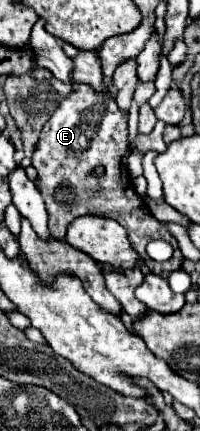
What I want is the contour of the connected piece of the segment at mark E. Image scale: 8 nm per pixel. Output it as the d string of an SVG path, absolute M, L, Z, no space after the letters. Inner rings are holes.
M86 83L74 85L72 93L58 105L54 115L40 131L38 147L32 155L32 167L38 171L36 187L44 197L46 211L50 215L50 237L64 241L66 229L72 219L82 215L98 215L118 221L126 231L134 251L148 263L148 269L164 279L174 269L182 267L182 253L178 241L172 237L168 227L146 211L144 201L134 193L132 177L126 167L126 157L130 155L128 143L128 113L120 111L116 101L108 95L98 95L94 87ZM104 165L104 177L92 177L92 171ZM152 239L164 239L174 247L174 257L170 261L158 263L146 255L146 245Z

